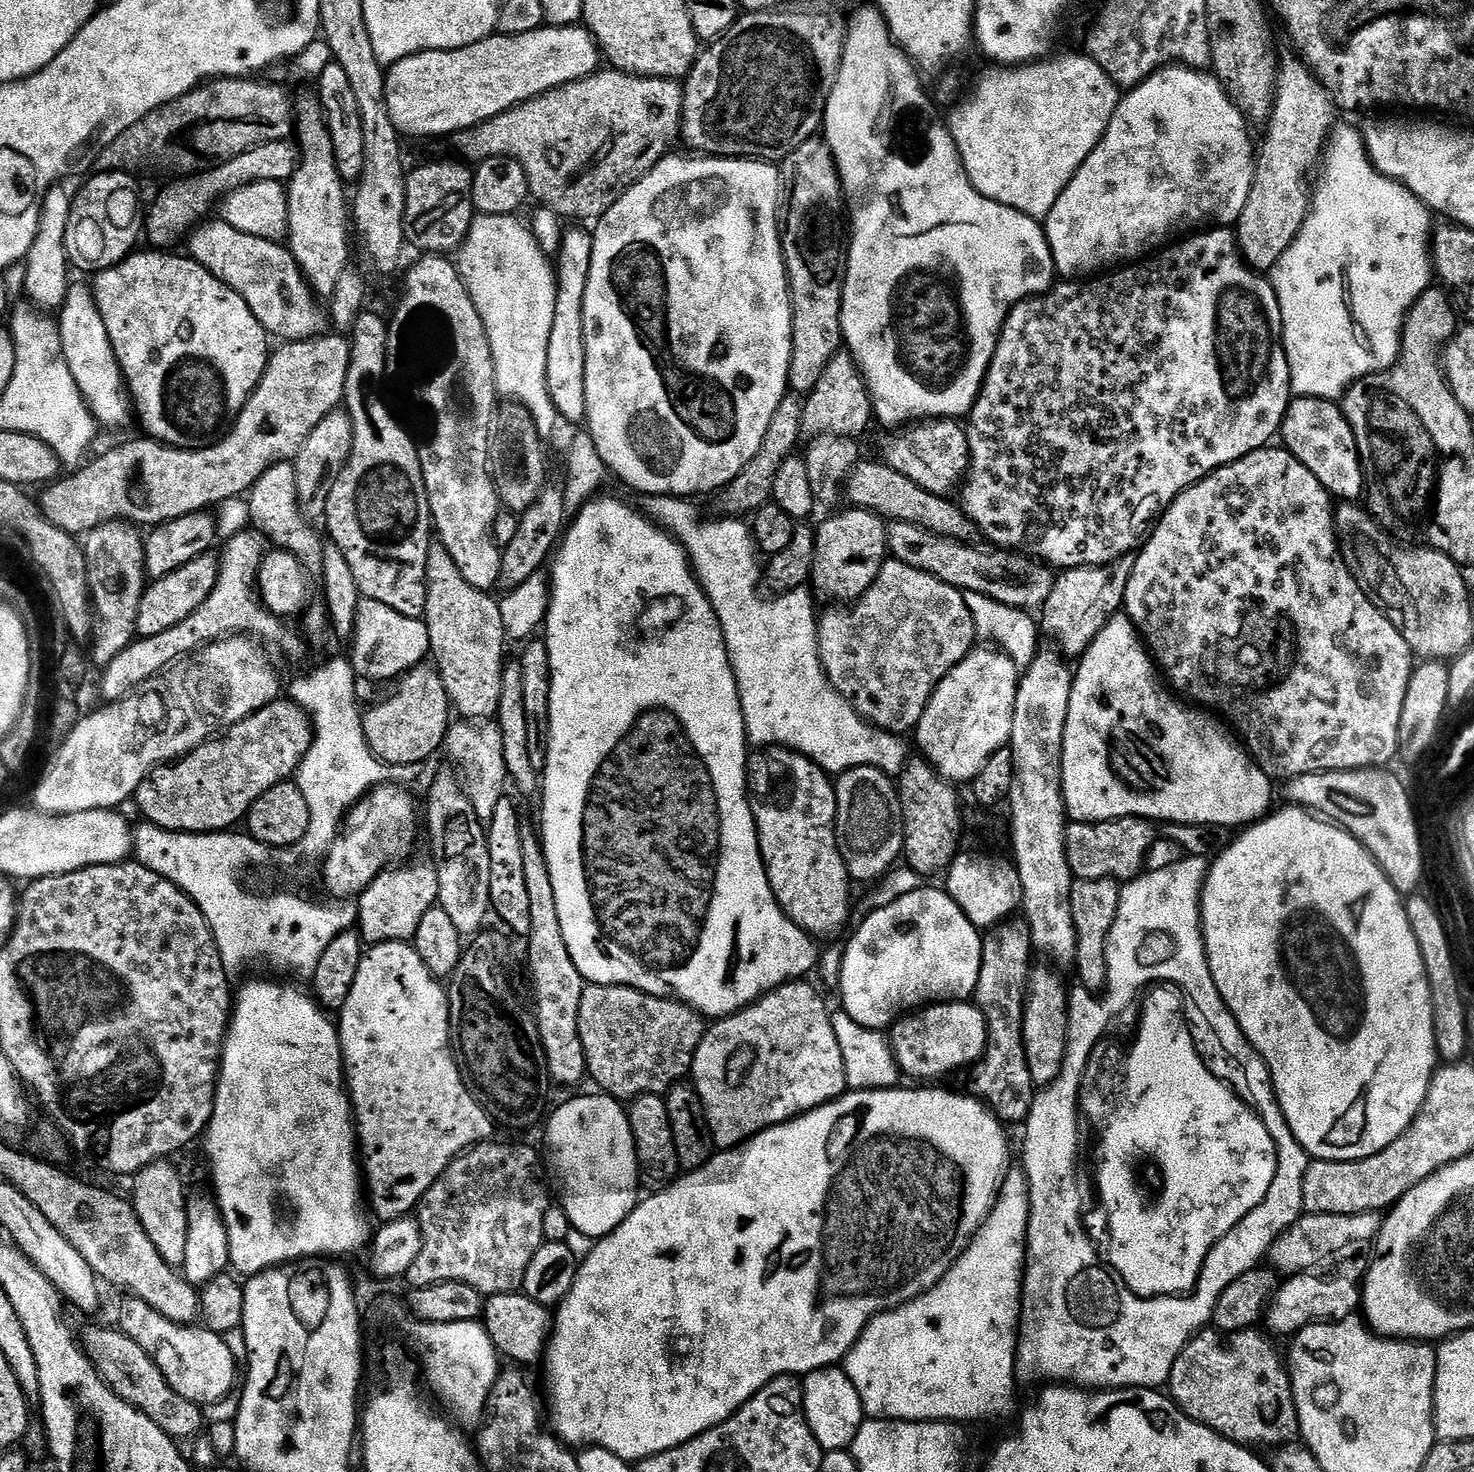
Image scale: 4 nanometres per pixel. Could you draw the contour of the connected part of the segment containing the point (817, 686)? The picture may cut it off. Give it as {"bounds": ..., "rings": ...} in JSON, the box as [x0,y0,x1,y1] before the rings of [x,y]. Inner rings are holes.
{"bounds":[704,584,883,774],"rings":[[[708,584],[704,591],[720,623],[724,649],[728,652],[732,673],[736,676],[746,740],[752,746],[775,746],[788,748],[792,752],[802,752],[808,760],[812,760],[829,774],[843,774],[858,768],[875,768],[880,764],[880,760],[872,760],[872,752],[868,752],[868,760],[860,760],[860,748],[876,744],[872,736],[880,736],[883,730],[873,728],[829,684],[828,676],[820,665],[818,615],[812,609],[812,600],[807,596],[807,591],[797,590],[768,598],[768,608],[764,608],[765,602],[756,604],[752,596],[728,596],[728,592],[720,592],[716,584]]]}

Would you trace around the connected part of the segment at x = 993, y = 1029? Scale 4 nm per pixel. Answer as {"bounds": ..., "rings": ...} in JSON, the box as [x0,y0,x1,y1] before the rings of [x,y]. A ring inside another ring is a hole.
{"bounds":[974,918,1034,1122],"rings":[[[1012,918],[1001,922],[983,937],[980,981],[974,993],[975,1003],[988,1022],[988,1045],[982,1060],[984,1069],[980,1072],[979,1095],[995,1109],[999,1119],[1004,1122],[1027,1121],[1034,1099],[1034,1085],[1024,1057],[1023,1044],[1023,1014],[1029,990],[1028,971],[1032,968],[1034,937],[1029,932],[1027,923],[1017,920]]]}

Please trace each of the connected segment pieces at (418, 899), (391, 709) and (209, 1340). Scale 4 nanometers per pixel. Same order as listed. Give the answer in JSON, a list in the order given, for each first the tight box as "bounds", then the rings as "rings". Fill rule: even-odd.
[{"bounds":[354,870,439,945],"rings":[[[396,870],[384,871],[367,889],[359,893],[360,905],[354,908],[355,927],[365,945],[411,941],[418,930],[418,922],[422,922],[422,914],[437,907],[439,882],[435,875],[411,876],[408,872],[392,871]]]},{"bounds":[363,670,450,765],"rings":[[[416,670],[407,673],[400,693],[393,700],[386,700],[378,708],[363,713],[365,740],[376,758],[386,765],[431,761],[431,756],[440,752],[445,743],[450,725],[450,704],[445,699],[444,685],[436,678],[428,684],[427,678],[420,674]]]},{"bounds":[117,1298,234,1406],"rings":[[[135,1298],[127,1300],[128,1302],[121,1306],[118,1314],[119,1324],[117,1325],[119,1331],[140,1346],[149,1357],[156,1356],[158,1358],[158,1368],[166,1380],[164,1382],[167,1387],[170,1387],[182,1399],[201,1406],[207,1406],[207,1404],[222,1399],[231,1390],[234,1354],[226,1354],[228,1350],[224,1350],[224,1360],[222,1360],[220,1343],[222,1343],[223,1339],[219,1335],[207,1337],[204,1333],[196,1331],[196,1328],[176,1324],[174,1321],[163,1317],[141,1300]]]}]

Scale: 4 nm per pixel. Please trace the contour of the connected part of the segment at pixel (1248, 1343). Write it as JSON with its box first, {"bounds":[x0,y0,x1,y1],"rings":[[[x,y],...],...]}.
{"bounds":[1166,1330,1298,1445],"rings":[[[1204,1330],[1193,1336],[1180,1352],[1180,1357],[1174,1362],[1166,1385],[1175,1407],[1187,1419],[1204,1424],[1213,1432],[1223,1436],[1225,1440],[1233,1440],[1238,1445],[1291,1445],[1295,1441],[1292,1439],[1297,1439],[1298,1436],[1296,1407],[1292,1404],[1290,1384],[1282,1371],[1281,1361],[1280,1364],[1276,1361],[1276,1352],[1272,1349],[1270,1342],[1272,1340],[1267,1335],[1264,1336],[1259,1336],[1256,1330],[1231,1334]]]}

